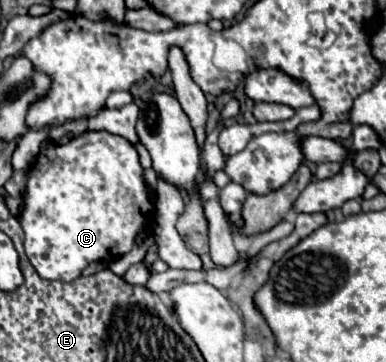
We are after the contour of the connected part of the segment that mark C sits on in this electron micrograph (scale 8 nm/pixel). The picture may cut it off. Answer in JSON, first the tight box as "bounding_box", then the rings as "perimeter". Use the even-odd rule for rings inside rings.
{"bounding_box":[20,130,154,282],"perimeter":[[[88,130],[66,144],[44,140],[40,144],[38,162],[26,184],[24,208],[20,214],[26,256],[42,278],[72,282],[90,262],[112,262],[130,252],[136,236],[150,230],[154,212],[154,196],[144,180],[138,152],[126,138],[106,130]]]}

